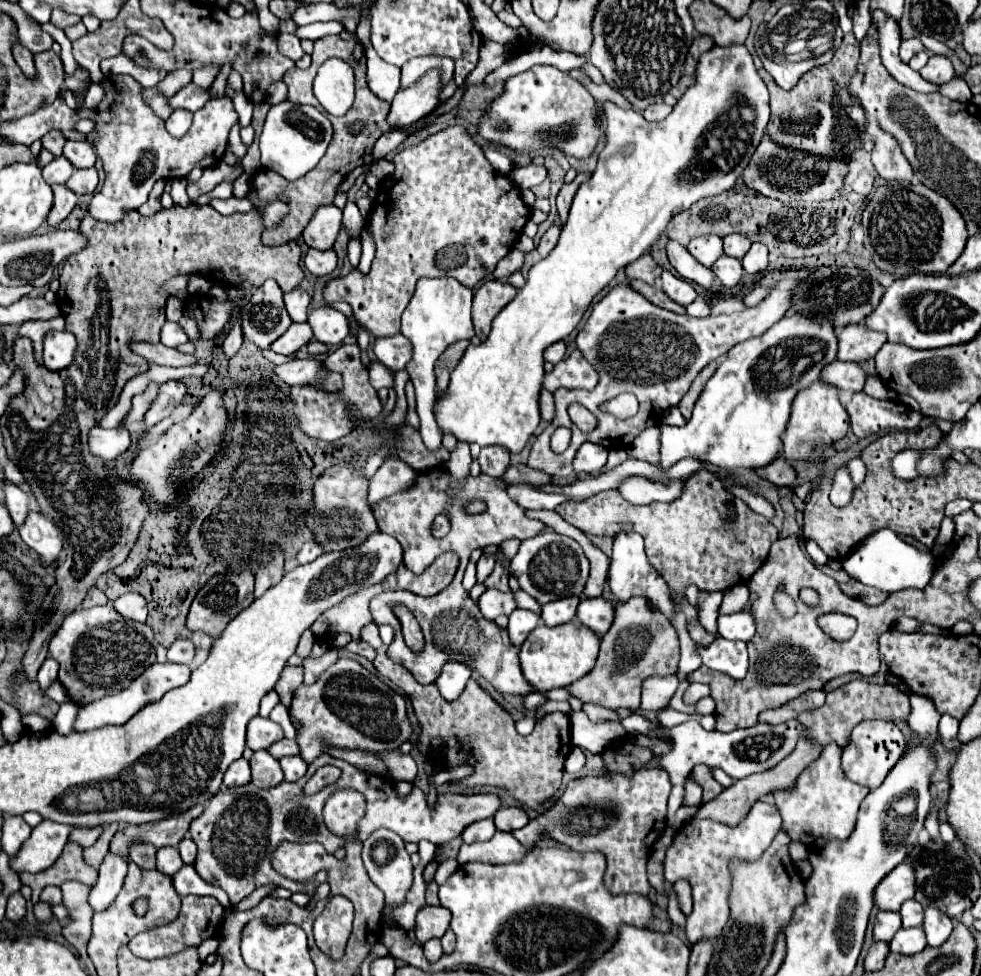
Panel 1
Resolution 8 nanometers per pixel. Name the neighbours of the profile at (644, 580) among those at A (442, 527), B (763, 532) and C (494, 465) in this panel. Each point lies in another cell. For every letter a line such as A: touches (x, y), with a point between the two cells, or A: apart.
A: apart
B: touches (645, 554)
C: apart

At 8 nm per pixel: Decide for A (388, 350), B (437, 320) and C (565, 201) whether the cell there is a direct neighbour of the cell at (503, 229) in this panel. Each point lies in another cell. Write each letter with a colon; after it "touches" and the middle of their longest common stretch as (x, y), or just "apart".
A: touches (387, 337)
B: touches (429, 277)
C: apart

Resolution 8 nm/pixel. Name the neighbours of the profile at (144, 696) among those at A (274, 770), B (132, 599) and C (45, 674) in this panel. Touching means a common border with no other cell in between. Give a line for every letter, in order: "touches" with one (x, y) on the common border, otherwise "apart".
A: apart
B: apart
C: apart

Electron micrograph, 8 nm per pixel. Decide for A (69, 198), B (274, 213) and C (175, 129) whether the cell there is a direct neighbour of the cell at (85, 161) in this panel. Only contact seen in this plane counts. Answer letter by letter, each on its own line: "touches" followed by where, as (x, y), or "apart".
A: apart
B: apart
C: apart

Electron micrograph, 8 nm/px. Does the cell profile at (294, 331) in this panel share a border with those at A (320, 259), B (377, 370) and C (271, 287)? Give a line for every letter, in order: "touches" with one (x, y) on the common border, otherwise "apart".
A: apart
B: apart
C: touches (280, 335)

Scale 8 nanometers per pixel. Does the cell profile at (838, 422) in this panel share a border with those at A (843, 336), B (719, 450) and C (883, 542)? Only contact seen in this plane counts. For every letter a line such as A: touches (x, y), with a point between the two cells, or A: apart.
A: apart
B: touches (790, 413)
C: apart

